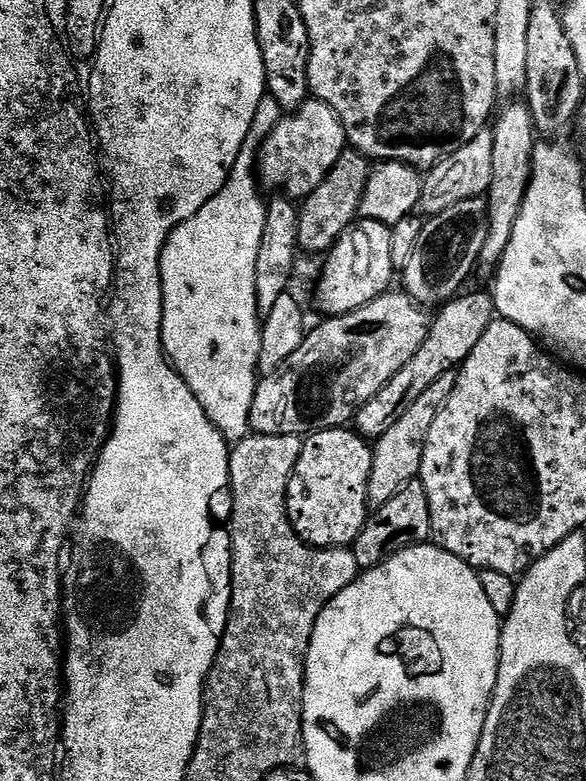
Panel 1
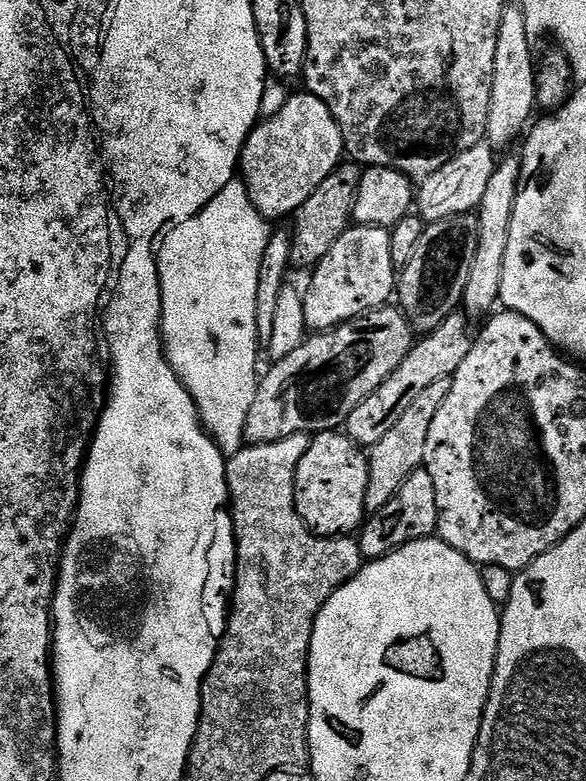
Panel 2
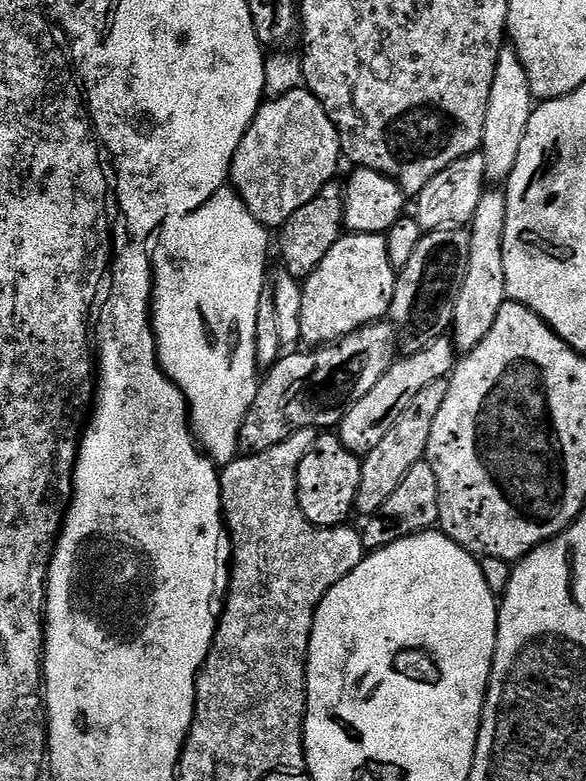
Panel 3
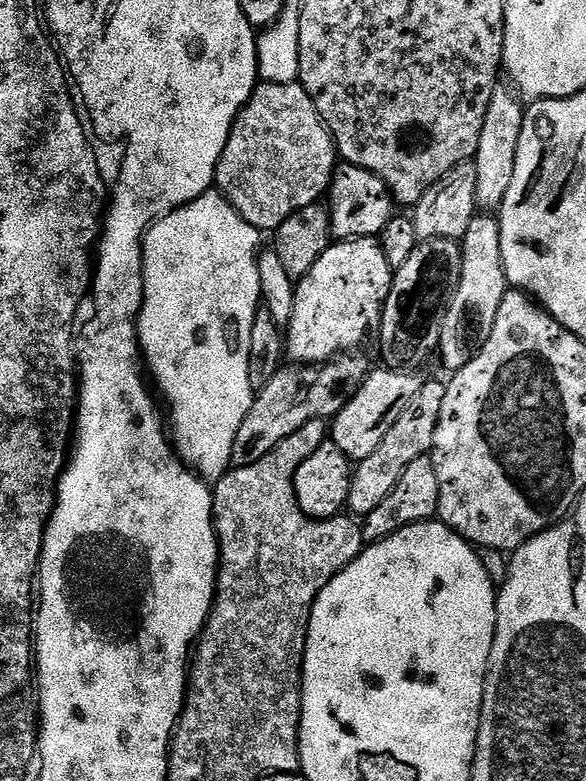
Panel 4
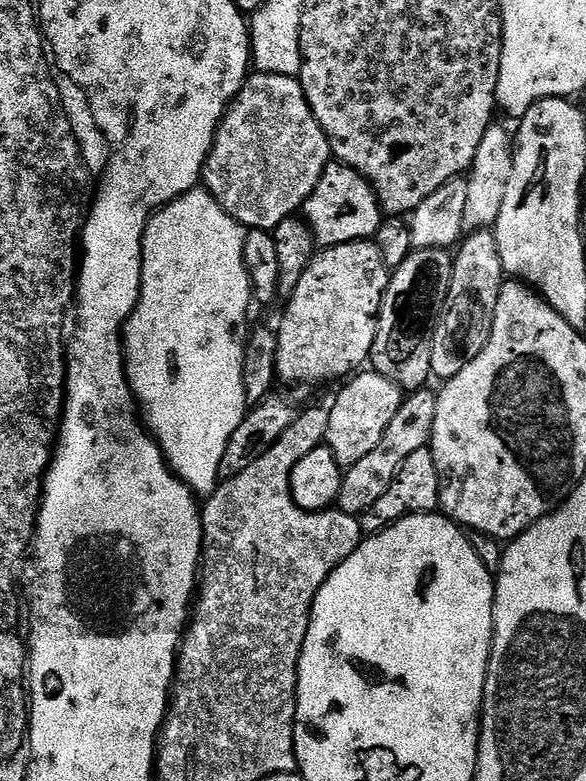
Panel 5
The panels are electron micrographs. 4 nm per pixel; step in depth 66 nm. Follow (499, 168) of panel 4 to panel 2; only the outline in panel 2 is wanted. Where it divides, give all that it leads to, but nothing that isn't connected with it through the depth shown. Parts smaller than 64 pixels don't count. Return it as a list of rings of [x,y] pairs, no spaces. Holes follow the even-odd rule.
[[[516,2],[509,3],[502,14],[502,26],[498,26],[498,50],[494,54],[494,90],[490,98],[490,118],[486,137],[487,143],[491,144],[493,149],[501,150],[500,148],[514,143],[516,139],[519,141],[533,119],[532,111],[537,111],[536,69],[538,64],[534,56],[532,60],[531,43],[533,44],[533,41],[526,30],[523,7]]]

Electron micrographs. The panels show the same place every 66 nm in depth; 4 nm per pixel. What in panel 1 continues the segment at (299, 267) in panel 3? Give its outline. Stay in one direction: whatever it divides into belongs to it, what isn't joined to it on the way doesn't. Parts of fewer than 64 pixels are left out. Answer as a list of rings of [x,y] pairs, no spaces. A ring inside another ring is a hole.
[[[345,147],[344,152],[334,162],[334,170],[326,174],[322,186],[305,196],[299,205],[300,218],[298,220],[298,242],[301,249],[307,252],[321,252],[327,254],[338,242],[341,234],[355,224],[360,216],[362,194],[366,194],[366,182],[370,178],[373,165],[368,157],[363,156],[355,148]]]

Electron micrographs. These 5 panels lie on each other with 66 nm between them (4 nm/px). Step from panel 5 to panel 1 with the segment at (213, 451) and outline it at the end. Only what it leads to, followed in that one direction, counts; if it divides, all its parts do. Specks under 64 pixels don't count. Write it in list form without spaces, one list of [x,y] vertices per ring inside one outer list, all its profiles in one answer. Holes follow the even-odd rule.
[[[249,142],[242,146],[222,190],[218,190],[218,194],[214,194],[194,218],[186,218],[168,235],[160,255],[164,355],[186,386],[190,386],[194,398],[202,402],[202,410],[206,410],[210,422],[214,422],[216,429],[232,446],[250,434],[250,410],[254,406],[258,383],[262,318],[254,294],[254,266],[258,266],[258,246],[266,226],[268,205],[263,194],[258,179],[258,148]]]

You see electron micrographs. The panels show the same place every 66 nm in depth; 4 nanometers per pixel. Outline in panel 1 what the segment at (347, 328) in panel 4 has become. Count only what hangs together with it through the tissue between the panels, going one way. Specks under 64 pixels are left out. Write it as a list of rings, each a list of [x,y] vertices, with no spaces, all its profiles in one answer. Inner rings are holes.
[[[357,219],[338,238],[338,242],[327,253],[324,273],[316,288],[316,304],[325,317],[345,316],[378,298],[393,287],[392,263],[390,262],[389,225],[373,220]]]

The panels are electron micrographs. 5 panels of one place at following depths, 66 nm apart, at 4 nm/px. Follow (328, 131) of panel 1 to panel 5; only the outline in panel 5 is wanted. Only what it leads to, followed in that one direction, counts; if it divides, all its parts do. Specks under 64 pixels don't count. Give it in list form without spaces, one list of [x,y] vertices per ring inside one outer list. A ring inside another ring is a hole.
[[[256,72],[245,80],[242,90],[224,112],[210,154],[204,163],[203,187],[245,229],[271,230],[284,220],[293,219],[314,192],[326,166],[333,159],[330,142],[306,102],[299,79],[282,74]]]

